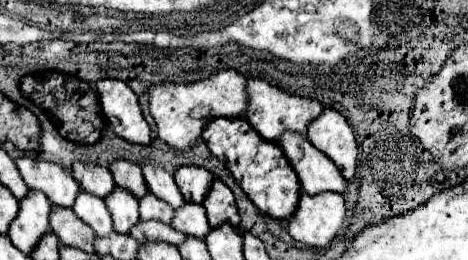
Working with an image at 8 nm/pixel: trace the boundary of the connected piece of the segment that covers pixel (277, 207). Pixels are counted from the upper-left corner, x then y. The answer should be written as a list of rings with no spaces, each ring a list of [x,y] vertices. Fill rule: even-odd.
[[[215,117],[203,127],[201,137],[207,143],[209,151],[217,159],[227,163],[227,169],[233,173],[233,177],[243,187],[243,191],[251,197],[251,201],[259,207],[259,211],[265,211],[275,219],[289,219],[289,215],[293,215],[299,201],[301,187],[279,143],[265,141],[243,117],[235,117],[235,119]]]

